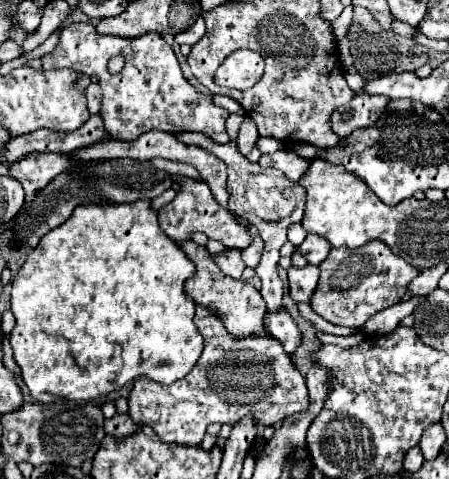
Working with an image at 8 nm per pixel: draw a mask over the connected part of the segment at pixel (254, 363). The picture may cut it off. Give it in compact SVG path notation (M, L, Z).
M197 306L195 324L205 340L201 358L185 378L171 386L137 378L129 396L129 416L135 424L151 426L163 442L199 446L205 428L213 422L235 426L251 412L257 424L273 426L291 414L307 410L305 378L271 334L231 338L223 322L203 306Z

